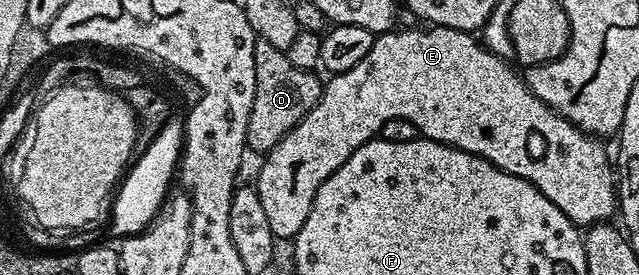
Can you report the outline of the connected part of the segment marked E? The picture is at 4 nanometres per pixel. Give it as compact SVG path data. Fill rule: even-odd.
M444 26L419 28L423 30L399 29L392 28L386 34L378 35L373 48L369 48L367 55L359 63L353 64L353 68L349 68L349 72L330 75L326 79L321 100L317 100L313 109L262 159L264 162L263 167L259 170L257 189L261 196L261 205L265 207L265 217L269 220L269 228L275 233L276 239L287 238L287 240L291 240L294 239L297 232L301 232L301 224L305 224L305 216L309 216L309 208L313 208L313 196L317 196L317 188L321 188L321 184L325 184L325 180L329 180L329 176L333 176L333 172L337 172L337 168L341 168L341 164L345 164L345 160L349 160L349 156L353 156L353 152L357 152L357 148L361 148L361 144L370 142L372 138L376 137L381 124L385 124L385 120L393 120L394 118L409 120L424 138L441 144L449 144L453 148L464 150L470 154L479 154L497 168L501 168L513 176L521 176L525 180L529 180L542 194L549 196L549 200L553 200L553 204L557 204L557 208L561 208L561 212L565 212L565 216L569 216L569 220L580 228L590 228L596 224L606 223L610 219L607 217L616 213L617 178L613 173L612 159L611 162L607 159L607 150L599 143L602 141L596 135L587 134L580 126L575 126L569 120L565 120L553 108L546 106L540 98L533 96L533 92L527 86L522 73L518 69L515 71L507 58L494 54L492 50L483 45L474 33L465 30L445 28Z

